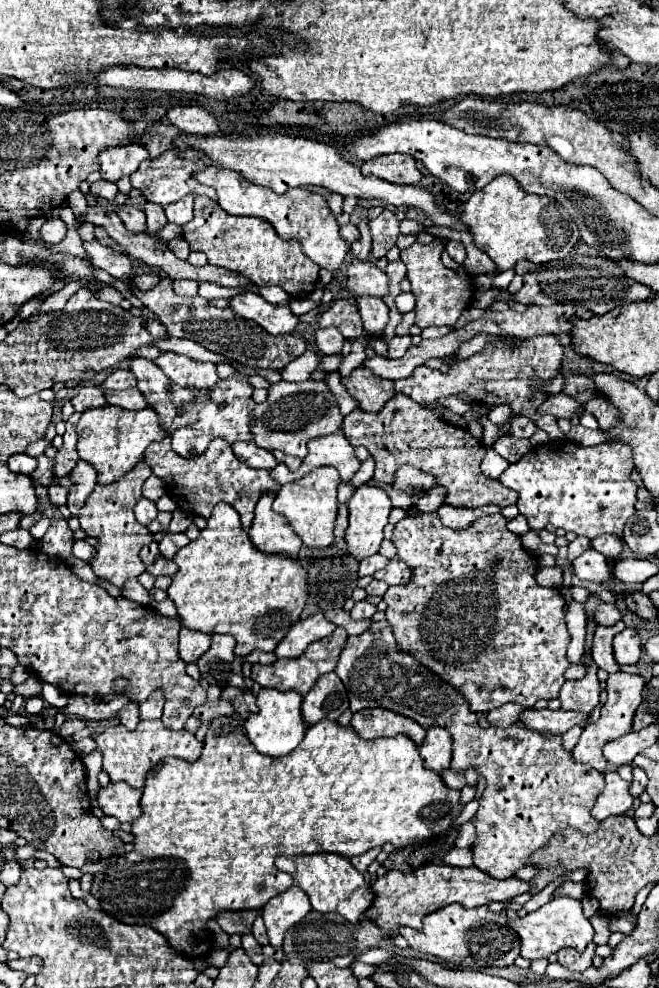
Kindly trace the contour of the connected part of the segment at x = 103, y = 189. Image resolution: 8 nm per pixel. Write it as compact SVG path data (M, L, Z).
M99 180L99 182L93 182L93 184L91 184L91 194L101 196L101 198L107 198L109 202L115 200L117 192L119 192L117 186L115 186L113 182L107 182L107 180Z

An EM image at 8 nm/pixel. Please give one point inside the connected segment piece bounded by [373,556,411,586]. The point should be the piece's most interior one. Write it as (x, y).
(396, 572)

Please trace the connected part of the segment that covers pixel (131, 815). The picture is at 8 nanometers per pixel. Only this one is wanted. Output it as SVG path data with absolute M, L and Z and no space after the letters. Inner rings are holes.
M117 782L99 790L97 804L107 816L115 816L119 822L133 822L137 816L141 816L141 794L141 790L131 788L125 782Z

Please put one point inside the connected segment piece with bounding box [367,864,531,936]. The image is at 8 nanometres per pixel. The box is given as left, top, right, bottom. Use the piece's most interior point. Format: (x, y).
(401, 898)

